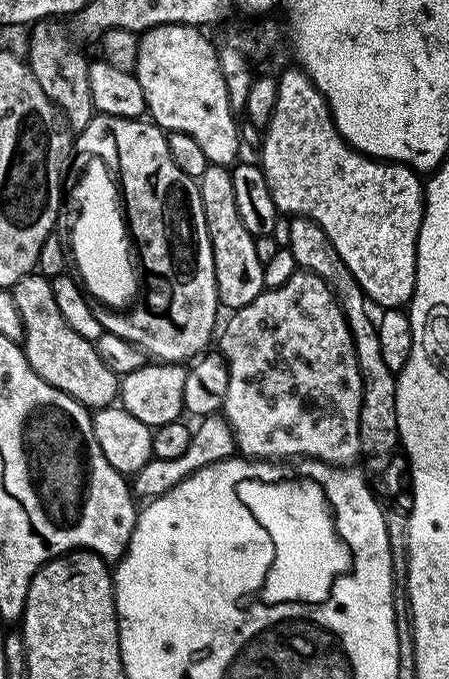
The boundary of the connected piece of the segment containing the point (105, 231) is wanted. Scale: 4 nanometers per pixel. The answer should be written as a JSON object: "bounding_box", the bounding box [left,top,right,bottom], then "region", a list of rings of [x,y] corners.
{"bounding_box":[70,159,138,308],"region":[[[93,159],[91,163],[85,166],[84,173],[76,184],[76,204],[80,209],[72,224],[70,256],[74,268],[76,264],[80,271],[79,279],[89,297],[97,296],[102,303],[109,304],[112,308],[124,308],[136,296],[138,272],[130,251],[130,233],[122,193],[116,177],[101,160]]]}

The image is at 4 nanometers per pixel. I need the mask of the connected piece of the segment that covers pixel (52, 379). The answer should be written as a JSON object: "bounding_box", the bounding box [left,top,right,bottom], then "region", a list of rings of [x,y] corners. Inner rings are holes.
{"bounding_box":[10,270,120,410],"region":[[[33,270],[23,276],[10,291],[14,306],[18,306],[18,314],[22,314],[22,347],[34,374],[89,410],[115,405],[120,394],[120,377],[114,370],[110,370],[110,366],[106,366],[106,362],[102,362],[95,343],[82,338],[82,334],[78,334],[74,326],[62,318],[62,310],[58,310],[58,302],[54,302],[52,280]]]}

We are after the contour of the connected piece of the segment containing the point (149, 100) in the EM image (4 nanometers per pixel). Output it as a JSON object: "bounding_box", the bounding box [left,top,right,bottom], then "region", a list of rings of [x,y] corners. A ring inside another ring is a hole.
{"bounding_box":[134,24,240,166],"region":[[[166,24],[147,33],[134,71],[138,82],[142,82],[147,115],[152,123],[168,132],[190,134],[202,146],[209,164],[232,166],[240,152],[237,117],[227,97],[220,52],[204,32],[207,31],[191,24]]]}

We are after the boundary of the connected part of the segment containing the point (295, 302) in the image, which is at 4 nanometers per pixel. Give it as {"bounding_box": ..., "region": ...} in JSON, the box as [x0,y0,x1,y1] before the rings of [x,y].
{"bounding_box":[218,270,363,466],"region":[[[296,270],[289,280],[281,282],[277,288],[269,287],[260,292],[254,302],[235,309],[228,320],[228,325],[223,328],[218,336],[218,351],[223,356],[226,366],[230,370],[230,383],[226,386],[226,400],[222,415],[228,419],[232,433],[236,439],[236,447],[241,457],[249,460],[270,460],[273,462],[288,462],[293,458],[307,458],[321,460],[327,464],[337,466],[352,466],[357,463],[356,456],[361,455],[359,444],[359,407],[362,406],[363,384],[359,376],[359,366],[355,358],[354,342],[351,330],[348,329],[347,318],[340,309],[332,286],[312,272]]]}

